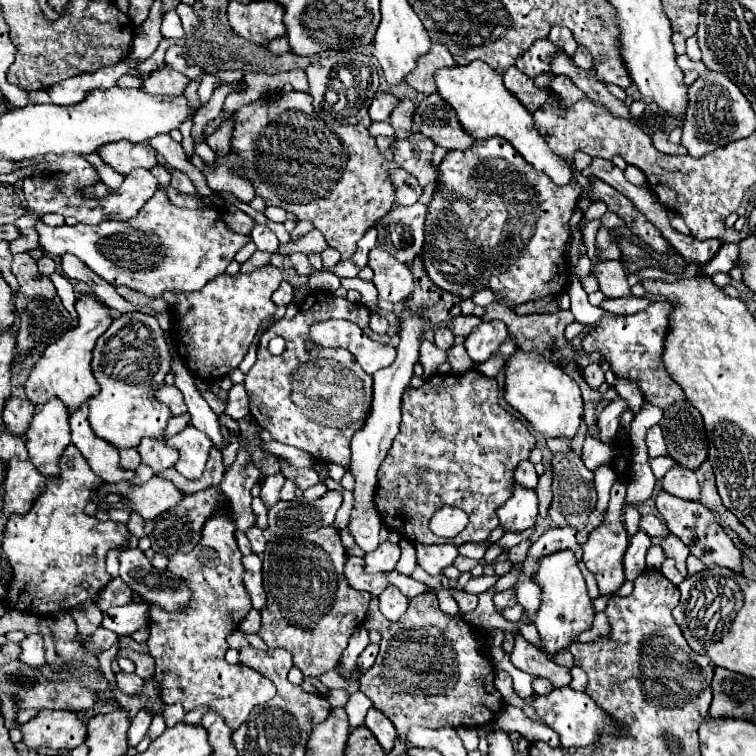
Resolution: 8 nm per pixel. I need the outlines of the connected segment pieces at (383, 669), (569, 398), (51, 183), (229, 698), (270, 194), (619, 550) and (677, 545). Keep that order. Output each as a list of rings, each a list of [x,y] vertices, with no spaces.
[[[434,592],[412,598],[408,612],[396,622],[382,616],[378,598],[372,598],[364,626],[378,630],[382,642],[374,666],[360,678],[360,692],[390,718],[400,736],[410,726],[482,728],[502,708],[502,696],[494,686],[494,668],[482,652],[482,640],[464,620],[444,616]]]
[[[516,350],[504,366],[506,384],[504,384],[504,400],[508,406],[518,410],[544,438],[564,438],[572,440],[578,434],[578,426],[582,420],[582,396],[578,384],[548,358],[538,352],[520,352]]]
[[[46,154],[42,162],[36,166],[36,172],[20,180],[20,188],[26,196],[26,212],[36,216],[44,216],[48,212],[56,212],[62,216],[74,216],[82,224],[100,224],[104,220],[130,220],[140,212],[140,208],[154,196],[158,188],[158,180],[150,174],[150,170],[136,168],[132,170],[118,190],[110,192],[106,198],[94,198],[82,194],[82,188],[95,185],[99,180],[92,164],[78,154]]]
[[[222,504],[222,508],[216,512],[216,516],[212,516],[204,530],[202,530],[202,540],[200,544],[190,552],[190,554],[174,554],[170,560],[168,560],[168,570],[172,574],[176,574],[178,578],[182,578],[188,588],[192,590],[192,600],[184,606],[184,608],[178,608],[176,612],[166,612],[162,610],[160,606],[152,604],[150,606],[150,638],[148,638],[148,654],[154,658],[154,664],[156,664],[156,670],[154,670],[154,678],[156,682],[160,684],[160,698],[164,704],[176,704],[180,702],[184,712],[192,712],[196,708],[204,708],[204,710],[210,710],[210,712],[216,712],[218,716],[224,718],[224,722],[236,730],[246,718],[248,714],[268,702],[274,694],[276,694],[276,688],[274,684],[266,678],[266,676],[260,676],[260,672],[256,670],[250,670],[248,666],[244,664],[228,664],[224,660],[224,654],[228,650],[228,644],[226,644],[226,638],[238,630],[240,622],[246,618],[246,614],[252,610],[252,604],[244,592],[244,586],[242,586],[242,554],[238,550],[238,544],[236,544],[236,524],[232,522],[230,518],[230,510],[228,506]]]
[[[276,92],[264,96],[248,106],[242,106],[234,114],[230,152],[244,160],[244,176],[252,182],[256,196],[260,196],[266,206],[278,206],[292,212],[298,220],[310,222],[322,232],[328,246],[342,254],[342,260],[356,252],[358,240],[392,208],[396,206],[396,188],[390,180],[388,170],[400,168],[388,162],[376,146],[364,126],[348,124],[326,124],[312,112],[312,96],[306,92]]]
[[[616,480],[612,490],[610,490],[610,504],[608,504],[608,512],[604,514],[604,520],[600,526],[596,526],[590,534],[588,540],[582,544],[582,552],[584,552],[584,564],[586,568],[596,576],[598,588],[604,596],[610,596],[614,592],[620,590],[620,586],[624,584],[624,566],[622,566],[622,556],[624,556],[624,548],[628,548],[628,534],[624,530],[622,524],[622,506],[624,506],[624,496],[626,496],[626,482],[624,480]]]
[[[668,534],[668,536],[662,538],[660,546],[662,546],[662,550],[664,550],[664,554],[666,554],[668,558],[674,558],[674,560],[676,560],[676,568],[680,570],[680,574],[686,576],[686,558],[688,558],[690,552],[688,552],[688,548],[682,544],[682,540],[678,540],[674,534]]]

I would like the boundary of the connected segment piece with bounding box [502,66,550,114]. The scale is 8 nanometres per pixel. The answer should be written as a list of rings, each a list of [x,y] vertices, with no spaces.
[[[516,66],[512,68],[506,68],[504,74],[504,86],[522,102],[522,106],[528,110],[528,112],[536,112],[538,108],[542,108],[544,104],[548,104],[548,92],[546,90],[540,90],[534,86],[534,80],[524,76],[524,72],[520,72]]]

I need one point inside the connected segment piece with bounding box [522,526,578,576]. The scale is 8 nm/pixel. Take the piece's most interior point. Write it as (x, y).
(555, 539)

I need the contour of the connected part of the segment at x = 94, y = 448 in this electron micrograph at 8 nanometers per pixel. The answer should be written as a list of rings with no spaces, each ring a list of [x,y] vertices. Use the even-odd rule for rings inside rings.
[[[88,406],[80,408],[76,414],[70,416],[70,430],[72,430],[72,444],[84,454],[94,474],[102,476],[106,484],[118,484],[120,479],[132,480],[133,470],[122,470],[118,464],[118,452],[110,444],[104,444],[100,438],[92,436],[92,428],[88,424]]]

